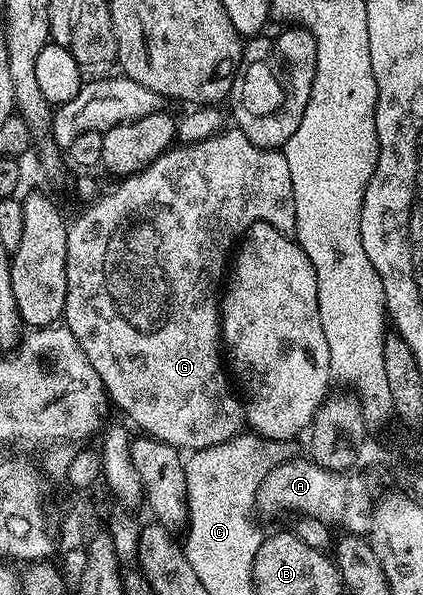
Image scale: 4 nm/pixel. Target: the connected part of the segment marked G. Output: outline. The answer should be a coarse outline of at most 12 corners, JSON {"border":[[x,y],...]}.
{"border":[[175,145],[66,232],[64,324],[182,452],[243,433],[220,287],[281,149]]}

